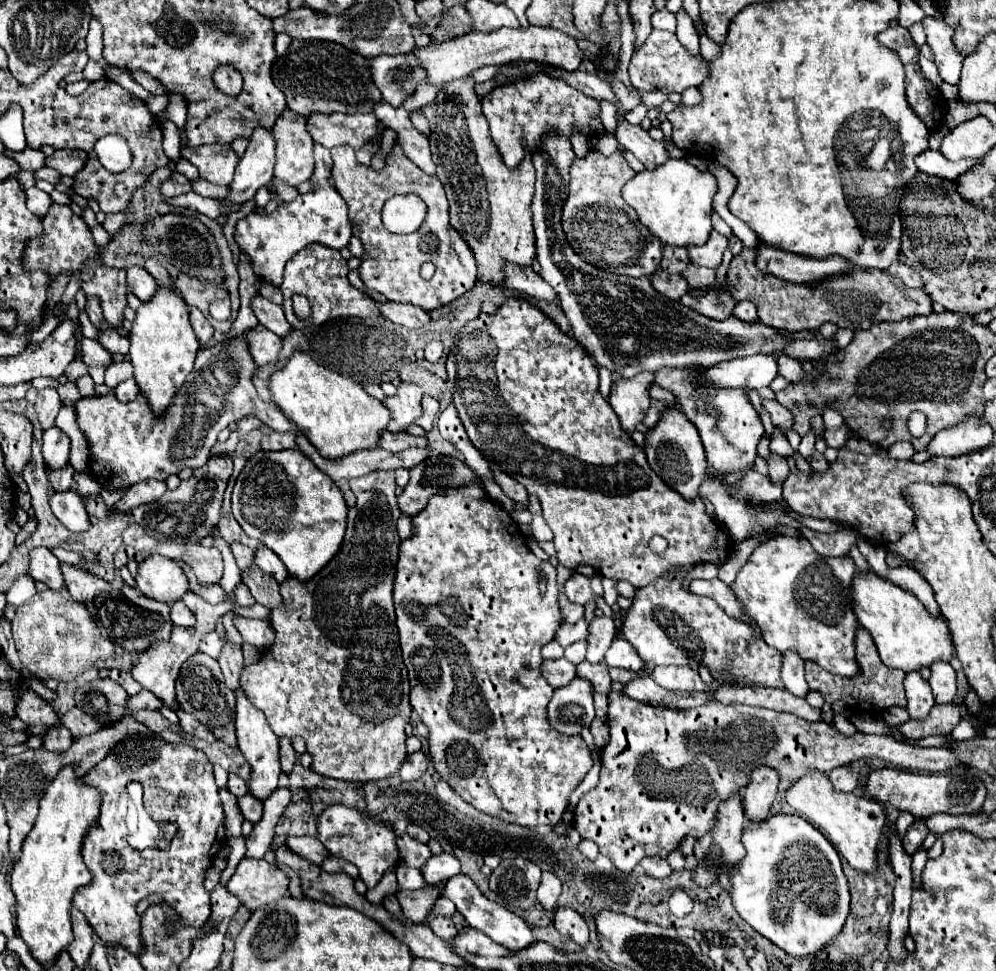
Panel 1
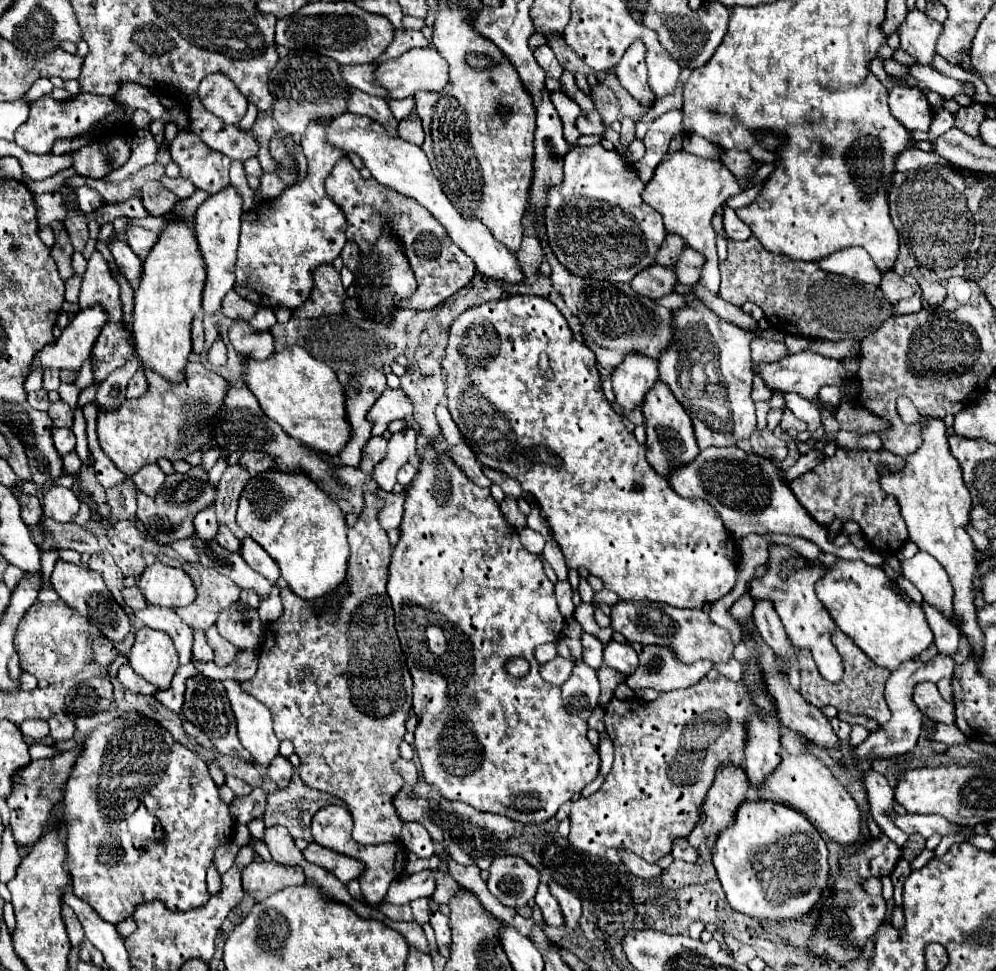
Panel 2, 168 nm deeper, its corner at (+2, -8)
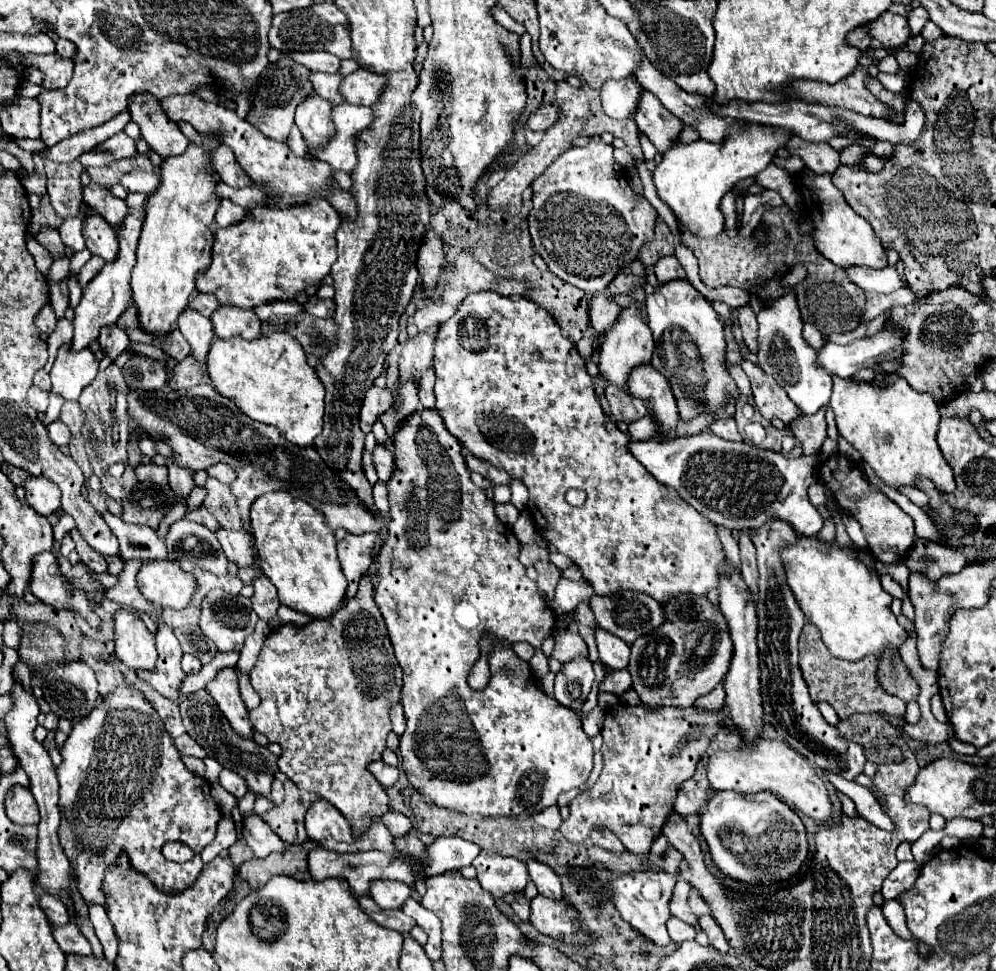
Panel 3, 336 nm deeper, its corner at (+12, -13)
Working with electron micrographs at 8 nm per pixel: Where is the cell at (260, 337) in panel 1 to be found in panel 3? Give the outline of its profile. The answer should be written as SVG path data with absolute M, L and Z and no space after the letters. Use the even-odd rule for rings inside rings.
M222 304L218 310L214 310L214 316L210 318L214 324L214 332L220 338L230 338L234 334L254 340L260 336L260 318L254 310L248 308L234 308L232 304Z

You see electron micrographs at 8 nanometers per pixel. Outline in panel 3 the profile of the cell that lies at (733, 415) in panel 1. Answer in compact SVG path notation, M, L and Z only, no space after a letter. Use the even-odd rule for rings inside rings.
M670 280L654 288L646 300L646 312L656 344L650 364L668 378L682 420L692 420L694 412L722 410L728 394L738 400L740 392L726 372L726 340L722 322L712 304L688 280ZM680 362L688 362L682 378Z

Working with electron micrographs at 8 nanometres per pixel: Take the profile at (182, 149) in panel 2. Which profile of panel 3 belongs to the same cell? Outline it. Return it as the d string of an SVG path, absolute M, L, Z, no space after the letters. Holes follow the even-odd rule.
M148 92L130 96L128 110L132 120L140 124L142 136L146 138L150 148L162 158L178 156L188 148L190 140L178 130L176 122L172 122L166 112L162 112L160 102Z

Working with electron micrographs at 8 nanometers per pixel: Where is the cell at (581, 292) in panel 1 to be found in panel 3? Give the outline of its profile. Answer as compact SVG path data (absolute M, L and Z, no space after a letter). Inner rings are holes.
M600 294L600 296L592 296L590 298L590 312L588 312L588 318L590 318L590 324L598 330L598 332L606 332L610 326L614 326L614 322L618 320L618 314L620 314L620 306L614 304L612 300L608 300L606 294Z

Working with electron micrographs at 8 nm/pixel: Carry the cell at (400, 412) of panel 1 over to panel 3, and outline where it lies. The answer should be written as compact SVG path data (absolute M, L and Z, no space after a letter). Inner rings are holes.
M368 388L366 398L362 402L362 410L360 410L360 428L364 434L368 434L372 430L372 424L378 420L378 416L388 410L394 404L394 396L388 388Z

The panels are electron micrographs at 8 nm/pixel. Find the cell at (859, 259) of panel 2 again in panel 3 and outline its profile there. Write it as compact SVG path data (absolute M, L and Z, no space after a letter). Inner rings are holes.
M886 266L882 270L874 270L874 268L848 268L846 270L850 280L854 284L858 284L864 292L882 292L882 294L890 294L896 292L900 288L908 288L908 282L898 274L898 270L894 266Z

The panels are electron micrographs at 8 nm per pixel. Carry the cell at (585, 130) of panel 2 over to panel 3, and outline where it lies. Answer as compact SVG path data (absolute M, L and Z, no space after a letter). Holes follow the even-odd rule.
M540 104L540 108L536 112L532 112L524 124L524 128L528 130L548 130L554 122L556 122L558 110L554 104Z

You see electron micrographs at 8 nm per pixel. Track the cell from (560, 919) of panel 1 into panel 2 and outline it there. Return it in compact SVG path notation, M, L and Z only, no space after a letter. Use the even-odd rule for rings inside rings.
M550 881L550 893L558 899L558 903L560 903L560 911L562 911L562 915L564 915L564 925L568 927L568 929L572 929L572 931L576 931L576 927L578 927L578 921L580 921L580 899L572 893L572 891L568 891L568 889L564 889L564 887L560 887L558 883L554 883L554 881Z

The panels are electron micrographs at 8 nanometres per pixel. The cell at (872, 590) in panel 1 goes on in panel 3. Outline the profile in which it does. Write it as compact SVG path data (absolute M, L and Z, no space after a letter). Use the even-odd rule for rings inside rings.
M798 536L794 544L782 548L780 558L786 572L786 582L798 606L802 608L804 616L814 622L822 636L822 642L832 652L832 656L842 660L860 660L866 654L880 656L886 646L898 648L908 638L906 630L898 624L896 616L890 610L892 596L880 586L880 576L870 572L870 568L858 558L858 550L854 546L840 546L838 542L828 544L814 536Z

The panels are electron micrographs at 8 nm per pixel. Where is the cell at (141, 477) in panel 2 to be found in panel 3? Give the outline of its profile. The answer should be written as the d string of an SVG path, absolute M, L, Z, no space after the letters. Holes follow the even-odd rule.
M154 462L138 464L136 474L138 474L140 482L144 482L144 480L150 480L150 482L156 482L156 484L166 484L168 482L168 468L166 466L158 466Z

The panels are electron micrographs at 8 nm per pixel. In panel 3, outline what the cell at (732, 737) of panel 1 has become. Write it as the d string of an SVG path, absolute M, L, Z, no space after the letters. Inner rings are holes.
M616 706L612 712L606 714L604 726L602 726L602 756L604 756L604 768L600 772L598 782L588 788L586 792L580 792L570 802L570 816L560 826L560 832L574 844L588 842L592 828L608 828L612 830L620 842L630 850L632 854L646 854L650 852L652 840L660 834L668 814L674 808L676 790L678 786L688 780L698 760L704 756L710 740L714 738L714 732L718 732L718 726L726 722L722 712L706 712L698 708L650 708L650 706Z

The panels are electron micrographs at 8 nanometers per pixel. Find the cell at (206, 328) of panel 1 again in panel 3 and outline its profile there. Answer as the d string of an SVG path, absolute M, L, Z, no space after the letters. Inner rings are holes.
M174 330L170 334L170 344L162 344L162 350L174 358L174 360L184 360L190 354L190 344L186 342L186 338L180 334L180 330Z

